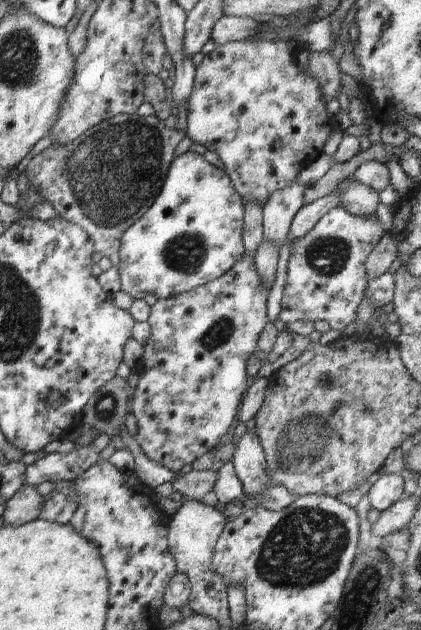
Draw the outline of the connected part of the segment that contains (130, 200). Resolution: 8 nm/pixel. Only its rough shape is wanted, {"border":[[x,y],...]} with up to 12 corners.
{"border":[[116,115],[30,160],[29,187],[120,264],[186,136]]}

